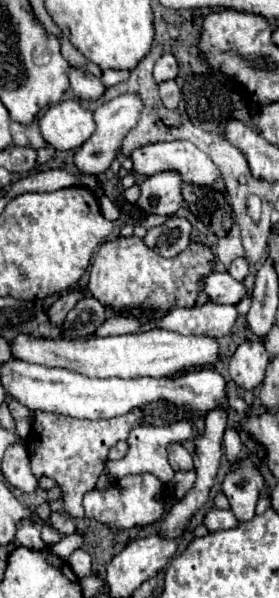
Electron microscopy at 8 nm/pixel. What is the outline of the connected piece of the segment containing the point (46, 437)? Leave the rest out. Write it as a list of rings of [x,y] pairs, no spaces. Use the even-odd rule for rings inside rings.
[[[134,408],[128,414],[110,420],[76,420],[60,414],[36,412],[32,430],[28,434],[28,454],[32,462],[32,472],[36,476],[54,478],[62,488],[64,510],[72,518],[82,518],[84,516],[82,496],[96,486],[98,476],[106,466],[108,450],[116,442],[126,440],[130,430],[140,426],[140,420],[142,420],[140,408]]]

